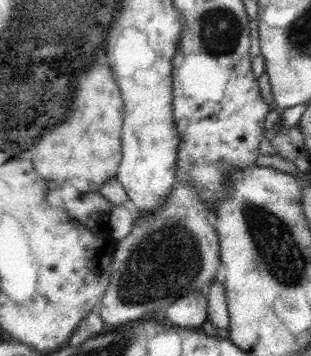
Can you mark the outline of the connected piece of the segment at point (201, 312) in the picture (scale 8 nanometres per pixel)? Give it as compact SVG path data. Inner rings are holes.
M195 290L190 294L185 294L184 296L177 298L176 302L173 302L161 317L168 319L170 326L175 327L176 329L179 327L201 328L207 320L207 310L207 302L204 298L203 291Z

